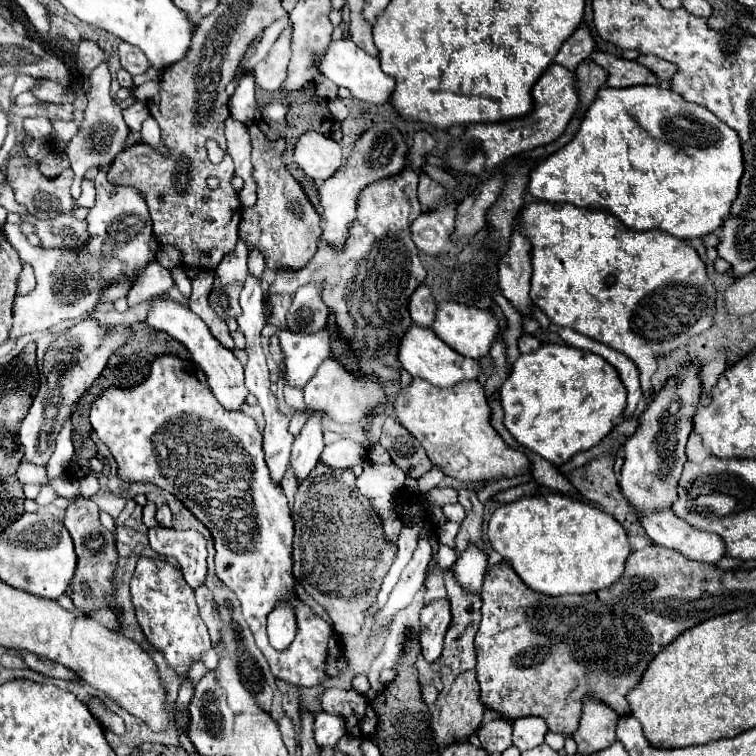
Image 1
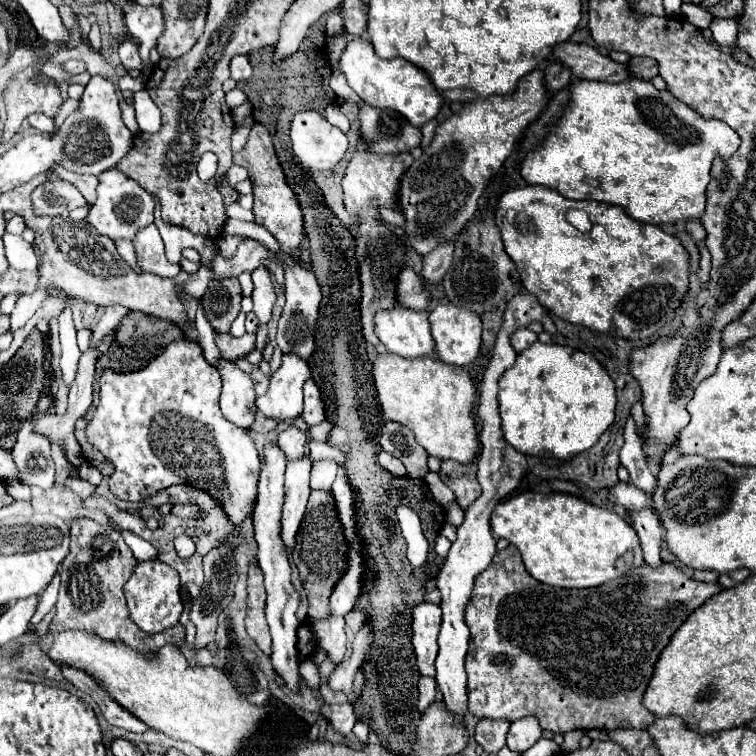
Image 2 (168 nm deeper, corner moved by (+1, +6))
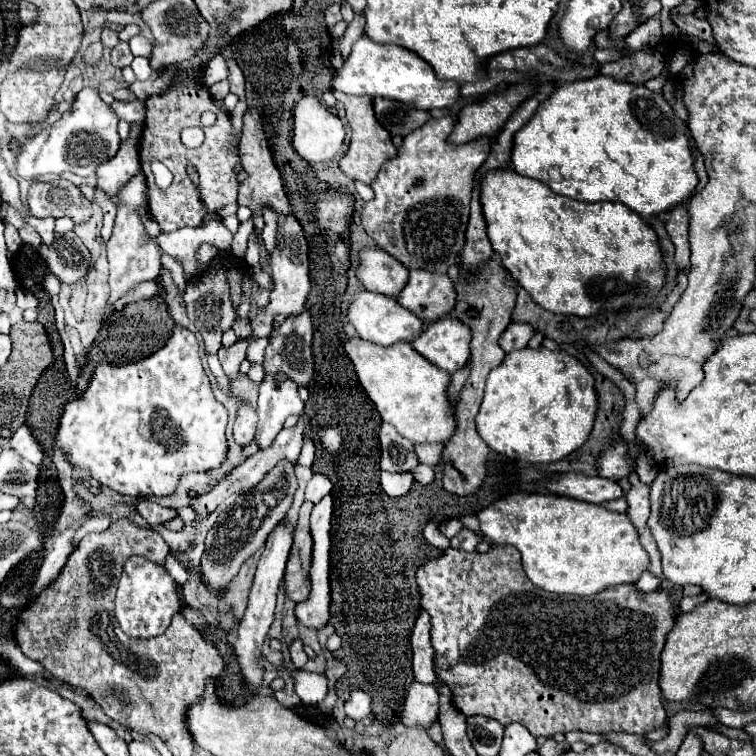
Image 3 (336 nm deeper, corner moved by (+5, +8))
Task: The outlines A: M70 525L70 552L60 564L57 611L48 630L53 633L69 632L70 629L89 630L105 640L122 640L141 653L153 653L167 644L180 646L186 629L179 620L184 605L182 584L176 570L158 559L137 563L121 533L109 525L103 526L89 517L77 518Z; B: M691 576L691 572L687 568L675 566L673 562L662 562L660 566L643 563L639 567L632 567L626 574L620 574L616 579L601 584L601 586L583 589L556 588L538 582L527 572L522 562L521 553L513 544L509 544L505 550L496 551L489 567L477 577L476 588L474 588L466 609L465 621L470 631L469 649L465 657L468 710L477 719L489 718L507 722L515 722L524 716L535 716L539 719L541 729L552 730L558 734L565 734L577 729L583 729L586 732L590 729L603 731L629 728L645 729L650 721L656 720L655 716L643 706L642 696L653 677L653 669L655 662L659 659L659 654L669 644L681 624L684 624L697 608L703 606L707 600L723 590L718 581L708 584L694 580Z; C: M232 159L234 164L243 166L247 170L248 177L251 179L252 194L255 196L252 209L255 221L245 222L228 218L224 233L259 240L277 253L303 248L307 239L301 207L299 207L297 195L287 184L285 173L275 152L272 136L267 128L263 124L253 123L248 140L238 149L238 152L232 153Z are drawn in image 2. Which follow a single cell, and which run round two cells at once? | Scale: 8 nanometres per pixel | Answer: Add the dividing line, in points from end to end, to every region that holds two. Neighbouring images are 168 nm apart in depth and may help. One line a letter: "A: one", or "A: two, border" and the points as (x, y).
A: two, border (136, 562), (123, 587), (123, 595), (132, 621), (140, 629), (154, 633), (180, 623)
B: one
C: two, border (254, 222), (261, 225), (283, 250)

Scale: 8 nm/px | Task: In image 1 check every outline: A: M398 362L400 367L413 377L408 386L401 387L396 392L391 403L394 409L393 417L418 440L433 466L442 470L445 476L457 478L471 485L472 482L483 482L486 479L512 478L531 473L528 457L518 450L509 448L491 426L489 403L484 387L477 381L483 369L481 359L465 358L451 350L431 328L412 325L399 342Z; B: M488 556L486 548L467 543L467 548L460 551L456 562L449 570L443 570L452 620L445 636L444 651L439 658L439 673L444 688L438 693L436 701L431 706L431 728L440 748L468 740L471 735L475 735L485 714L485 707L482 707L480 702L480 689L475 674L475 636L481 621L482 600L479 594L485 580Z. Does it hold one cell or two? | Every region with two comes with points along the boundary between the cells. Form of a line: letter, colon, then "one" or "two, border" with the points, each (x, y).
A: two, border (413, 377), (425, 378), (433, 385), (440, 387), (454, 385), (462, 380), (476, 381)
B: two, border (448, 570), (463, 589), (468, 593), (478, 595)

